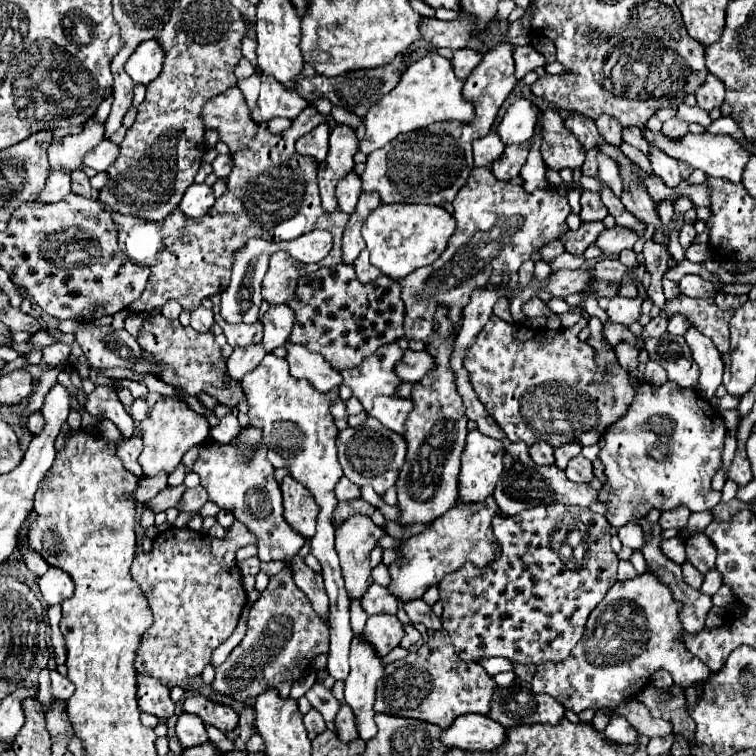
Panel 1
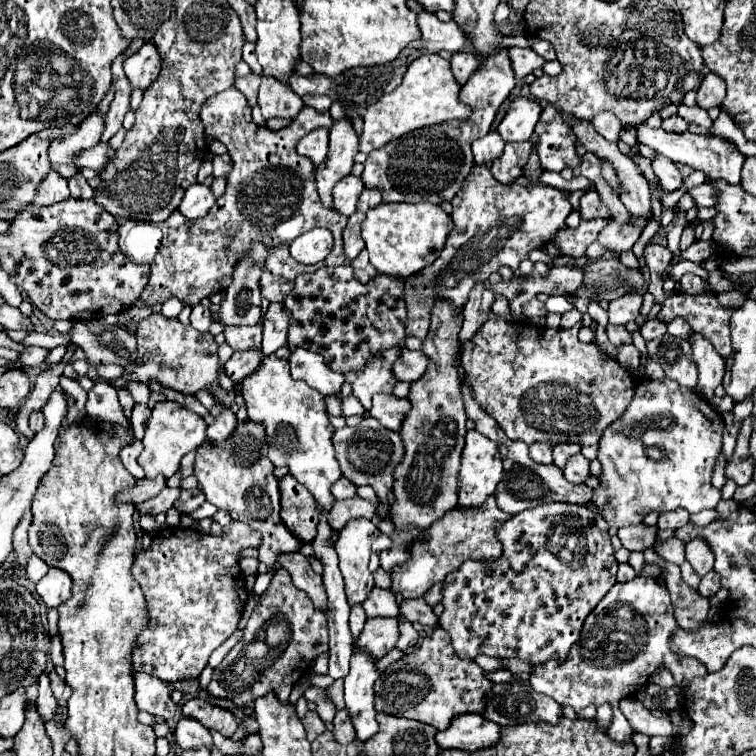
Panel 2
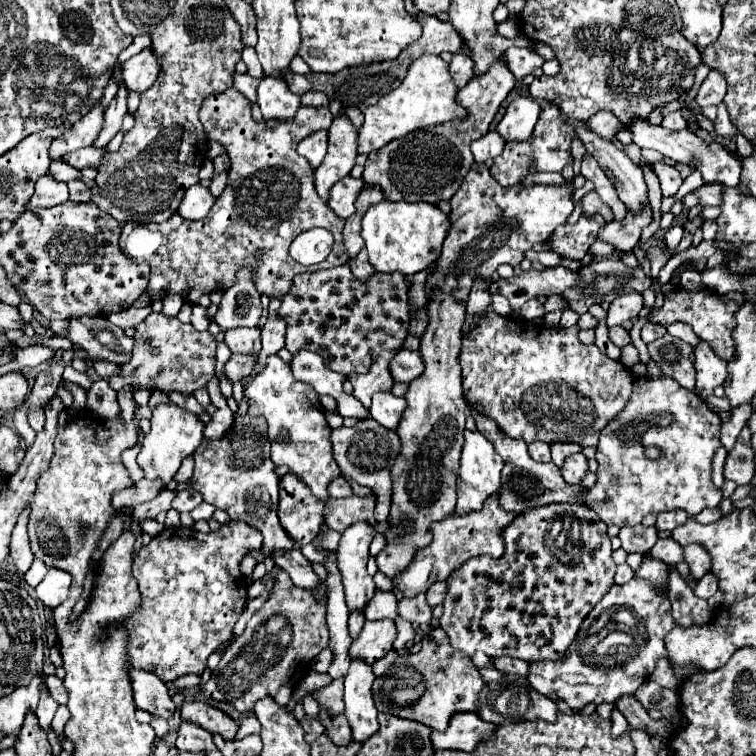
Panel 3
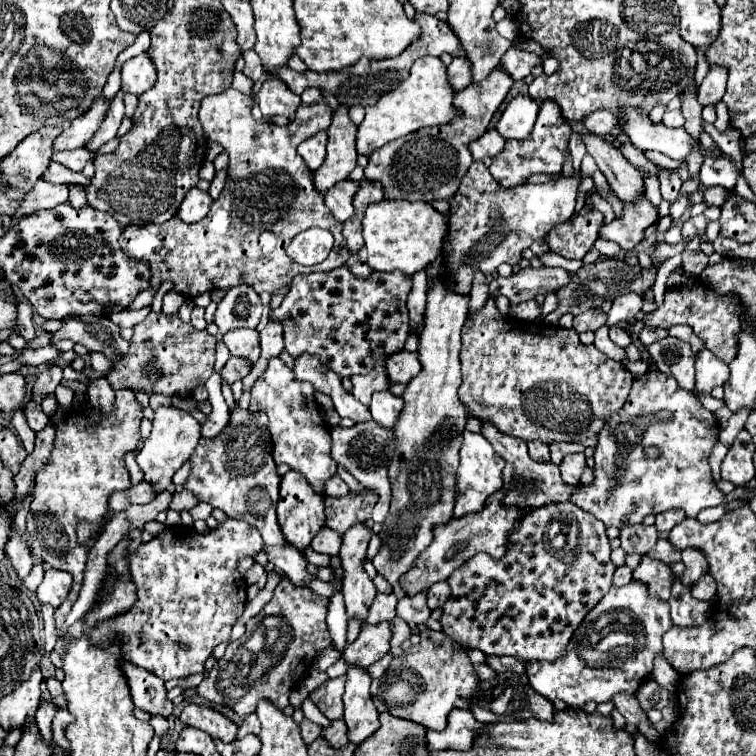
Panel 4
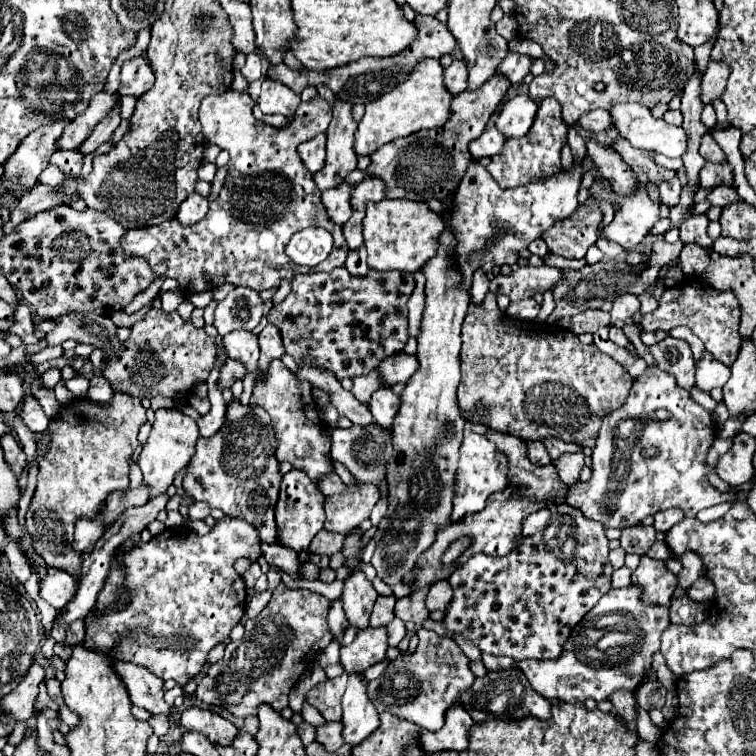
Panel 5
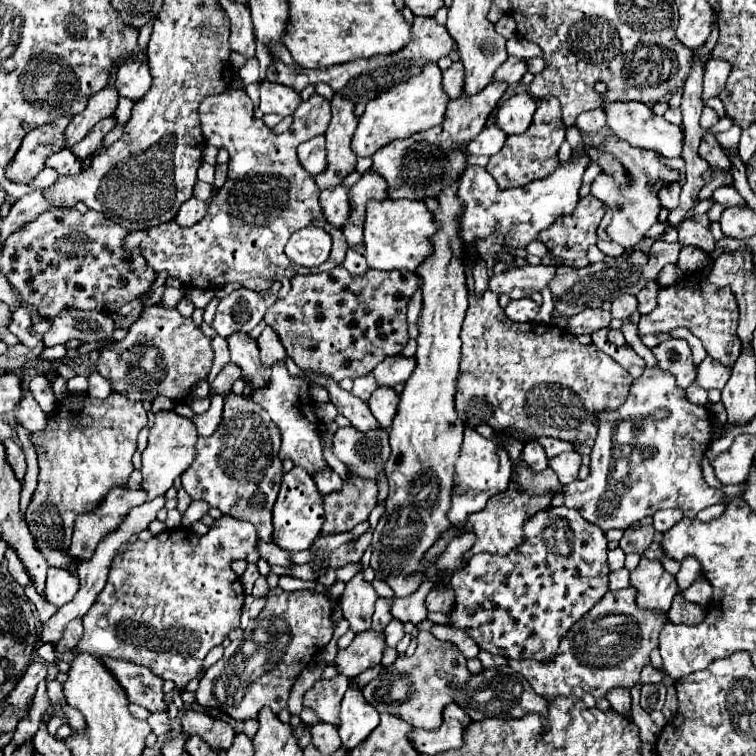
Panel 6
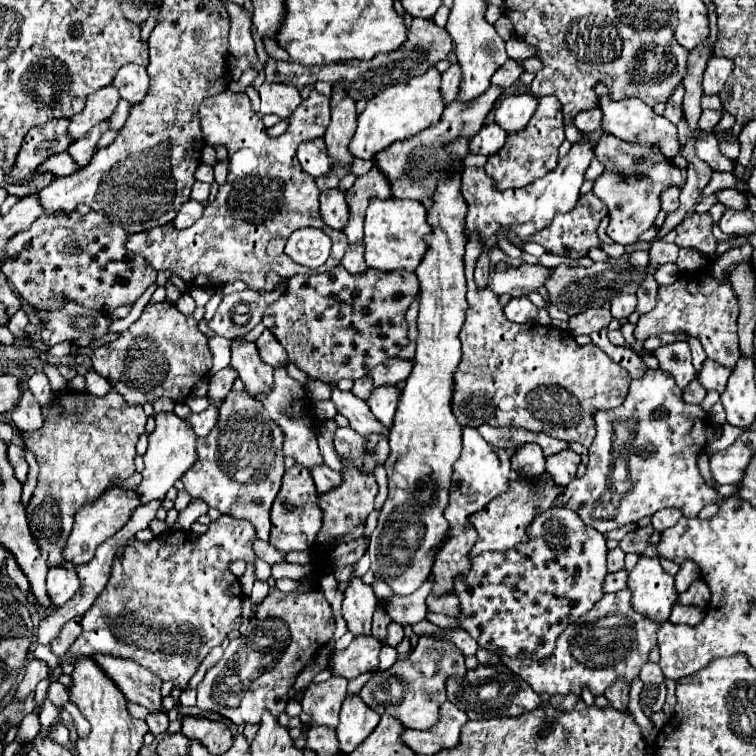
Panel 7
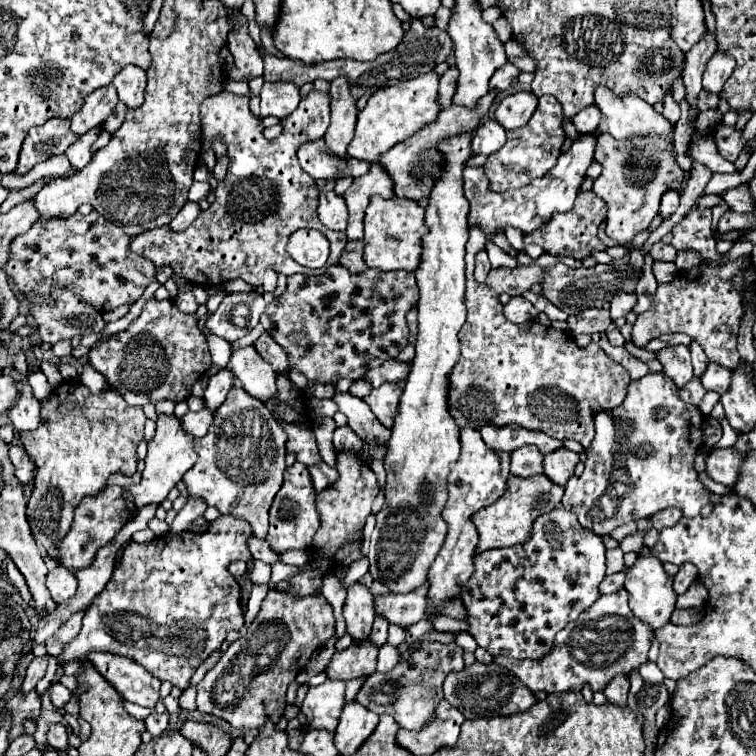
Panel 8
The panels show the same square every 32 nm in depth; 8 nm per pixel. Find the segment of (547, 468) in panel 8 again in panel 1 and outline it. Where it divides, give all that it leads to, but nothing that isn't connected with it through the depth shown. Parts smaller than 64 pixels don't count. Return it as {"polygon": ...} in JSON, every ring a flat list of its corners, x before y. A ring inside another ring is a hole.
{"polygon":[[578,454,576,458,570,460,570,466,566,468,566,476,572,482,590,482,594,478,594,470,592,470,592,462,586,460,582,454]]}

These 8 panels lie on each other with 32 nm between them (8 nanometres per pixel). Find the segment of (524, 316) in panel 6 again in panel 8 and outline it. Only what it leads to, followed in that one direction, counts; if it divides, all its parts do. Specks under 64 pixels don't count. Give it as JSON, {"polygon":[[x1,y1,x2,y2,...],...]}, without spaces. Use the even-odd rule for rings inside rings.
{"polygon":[[522,296,510,298,510,302,504,306,504,316,506,316,510,322,516,322,516,324,534,320,536,314,538,314,536,308,534,308,526,298,522,298]]}

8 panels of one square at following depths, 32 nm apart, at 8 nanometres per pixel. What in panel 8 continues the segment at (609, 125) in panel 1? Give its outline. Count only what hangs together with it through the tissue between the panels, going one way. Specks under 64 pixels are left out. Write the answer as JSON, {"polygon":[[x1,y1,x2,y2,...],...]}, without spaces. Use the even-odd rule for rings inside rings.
{"polygon":[[588,106,588,108,580,110,580,112,572,118,572,124,576,126,576,130,578,130,580,134,592,134,592,132,596,132,598,122,600,122,600,110,598,110,596,106]]}

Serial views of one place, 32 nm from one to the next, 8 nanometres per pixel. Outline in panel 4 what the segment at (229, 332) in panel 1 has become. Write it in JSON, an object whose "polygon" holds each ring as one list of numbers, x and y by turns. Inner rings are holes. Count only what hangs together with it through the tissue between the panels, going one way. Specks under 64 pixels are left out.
{"polygon":[[238,328,238,330,230,330,230,334,224,334,224,344,228,346,232,356,244,356,254,364,260,354,258,338,260,338,258,330]]}

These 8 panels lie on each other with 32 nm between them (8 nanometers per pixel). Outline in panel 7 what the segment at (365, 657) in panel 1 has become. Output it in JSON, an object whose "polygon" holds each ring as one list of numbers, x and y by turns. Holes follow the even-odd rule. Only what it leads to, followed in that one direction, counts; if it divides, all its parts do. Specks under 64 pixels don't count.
{"polygon":[[358,694,346,696,340,710,340,724,336,728,340,750,350,754,362,740,366,740,372,730,378,726,380,716,358,698]]}

